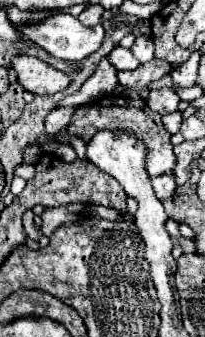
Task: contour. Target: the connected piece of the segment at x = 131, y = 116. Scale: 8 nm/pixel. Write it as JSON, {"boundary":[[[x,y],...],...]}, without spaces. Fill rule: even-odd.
{"boundary":[[[106,95],[102,99],[96,99],[94,103],[88,105],[80,105],[76,107],[66,131],[68,135],[80,137],[84,143],[90,143],[90,139],[96,135],[96,131],[100,129],[108,129],[108,131],[128,131],[134,137],[138,137],[146,149],[146,173],[156,177],[162,173],[170,173],[170,169],[174,167],[174,151],[172,151],[172,143],[170,143],[170,133],[162,127],[162,119],[158,113],[154,113],[146,101],[126,101],[124,105],[114,105],[114,95]]]}

